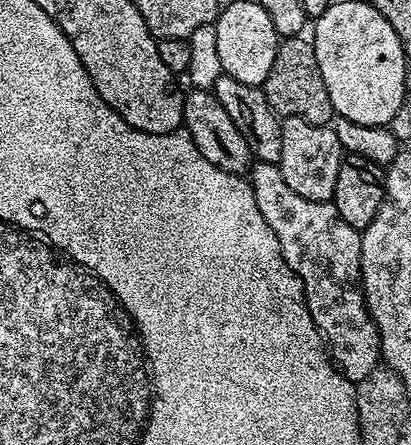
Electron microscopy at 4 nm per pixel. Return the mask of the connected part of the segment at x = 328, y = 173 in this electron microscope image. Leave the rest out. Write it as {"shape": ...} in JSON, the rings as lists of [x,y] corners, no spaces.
{"shape":[[[286,116],[282,119],[283,154],[280,170],[283,182],[295,190],[295,194],[303,194],[303,198],[332,201],[335,182],[339,178],[339,166],[343,159],[343,149],[336,131],[323,124],[312,124],[303,118]]]}

